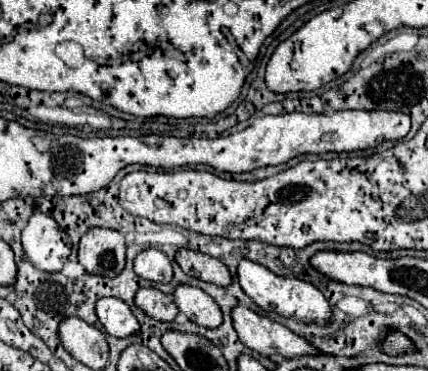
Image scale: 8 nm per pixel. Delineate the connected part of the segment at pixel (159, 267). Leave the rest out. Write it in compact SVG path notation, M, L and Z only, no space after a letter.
M147 248L137 254L135 272L137 272L137 276L141 276L145 280L163 282L163 284L171 282L171 278L173 278L173 268L171 268L169 258L157 248Z

